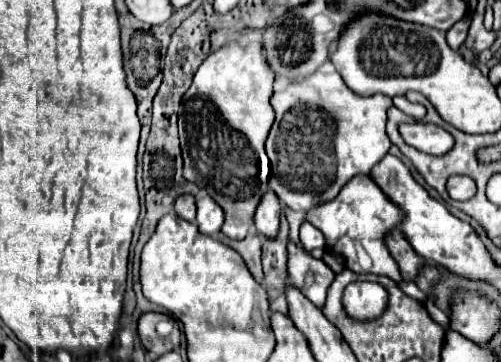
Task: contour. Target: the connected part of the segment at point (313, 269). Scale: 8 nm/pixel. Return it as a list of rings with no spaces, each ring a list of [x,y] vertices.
[[[288,245],[288,285],[302,291],[318,309],[322,309],[326,299],[326,289],[332,283],[334,273],[320,259],[310,257],[308,251]]]

